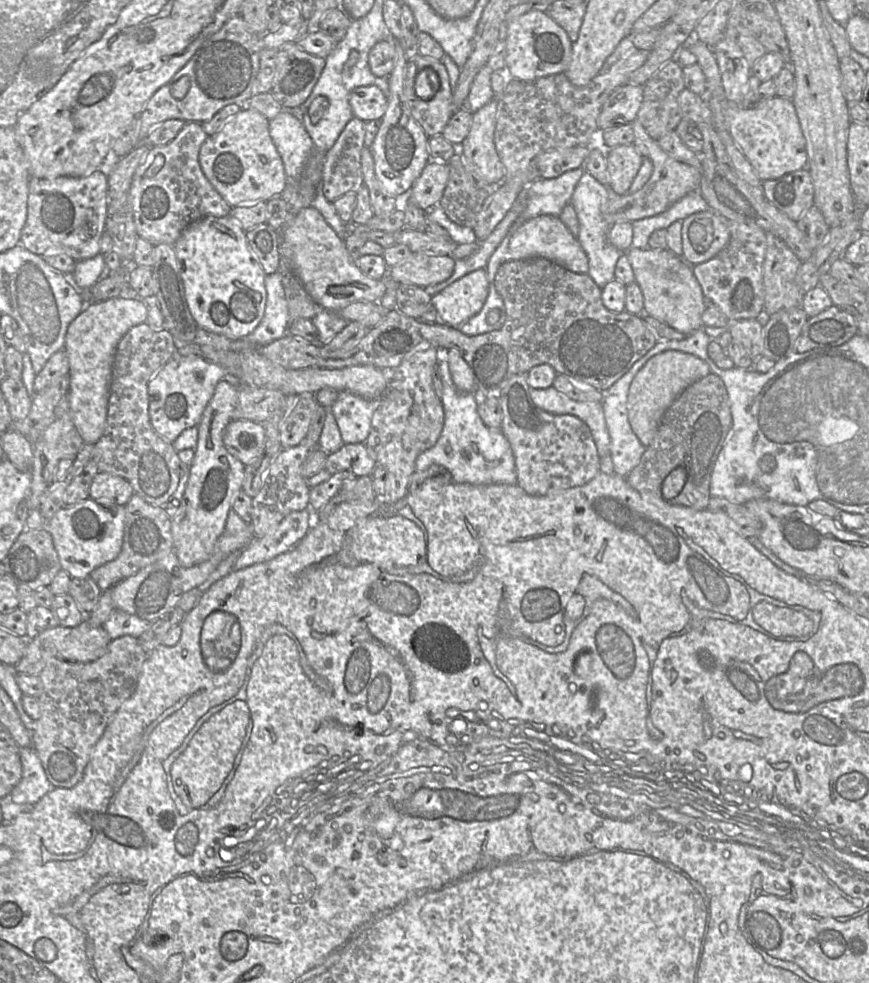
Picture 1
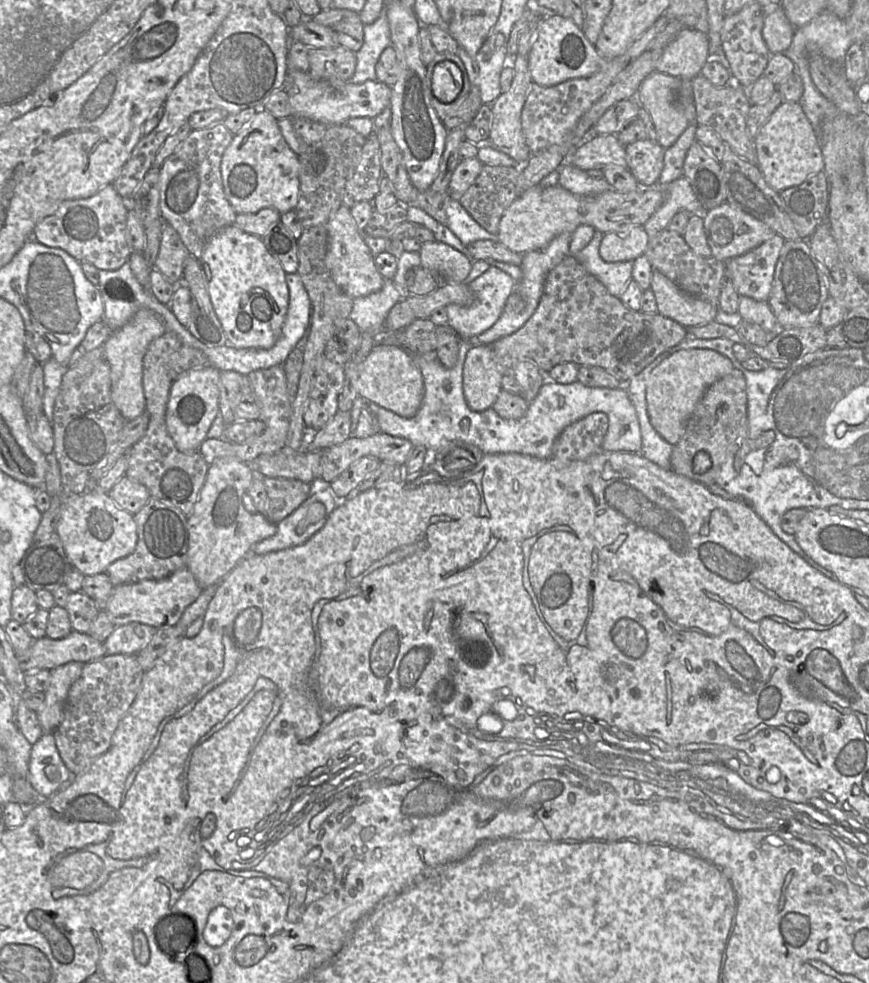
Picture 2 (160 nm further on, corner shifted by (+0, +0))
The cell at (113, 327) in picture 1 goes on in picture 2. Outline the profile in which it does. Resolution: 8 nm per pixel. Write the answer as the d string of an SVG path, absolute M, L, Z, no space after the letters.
M141 308L125 325L114 331L101 347L110 367L112 401L127 421L132 421L145 412L143 358L149 344L165 332L161 319L151 310Z

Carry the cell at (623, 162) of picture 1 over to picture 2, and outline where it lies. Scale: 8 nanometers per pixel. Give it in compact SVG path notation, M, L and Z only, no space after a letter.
M642 139L625 145L626 167L641 187L658 182L663 169L665 148L656 141Z

